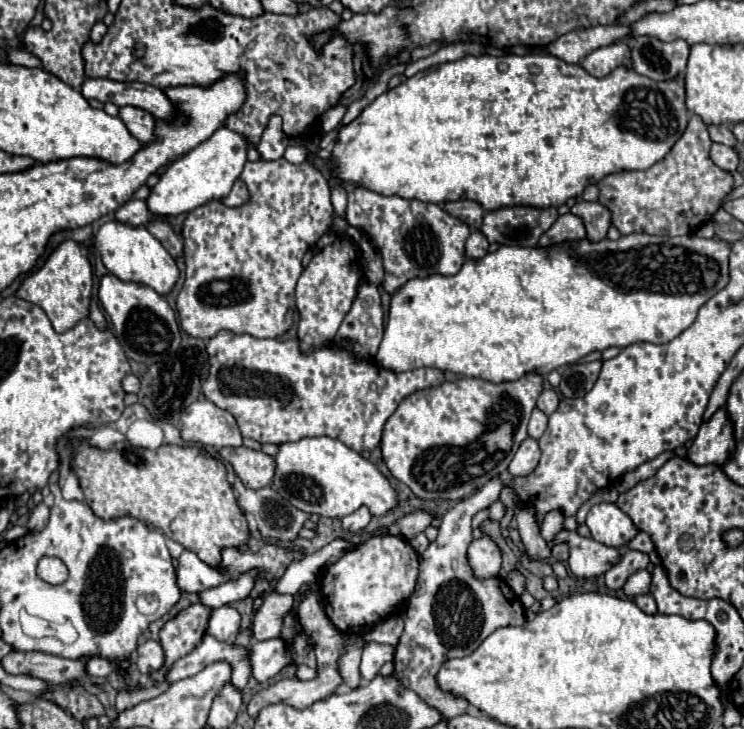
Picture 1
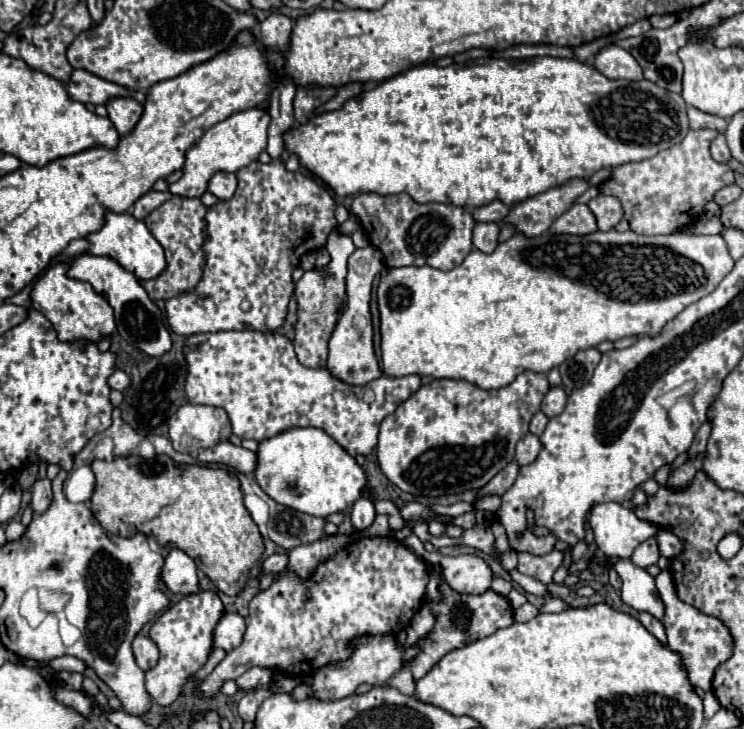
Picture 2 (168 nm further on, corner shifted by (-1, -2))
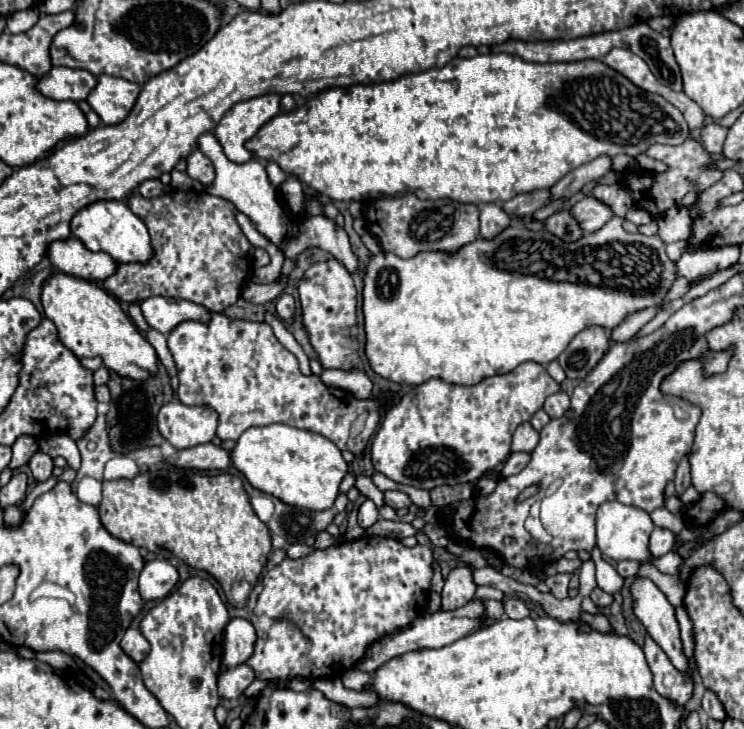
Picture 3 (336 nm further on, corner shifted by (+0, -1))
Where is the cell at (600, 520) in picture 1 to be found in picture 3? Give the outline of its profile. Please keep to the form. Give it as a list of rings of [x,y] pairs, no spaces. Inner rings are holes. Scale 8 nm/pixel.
[[[606,502],[596,512],[596,544],[600,552],[616,562],[620,560],[652,560],[648,552],[648,540],[638,540],[634,544],[634,532],[652,532],[654,522],[648,512],[638,510],[634,506],[624,506],[620,502]]]

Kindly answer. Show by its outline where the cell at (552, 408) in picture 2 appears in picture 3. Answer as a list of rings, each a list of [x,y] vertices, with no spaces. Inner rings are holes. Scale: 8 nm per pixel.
[[[556,392],[556,394],[552,394],[552,396],[548,396],[546,398],[546,402],[544,402],[544,412],[550,416],[550,418],[560,418],[566,410],[568,410],[568,406],[570,406],[570,398],[568,398],[568,394],[566,392]]]

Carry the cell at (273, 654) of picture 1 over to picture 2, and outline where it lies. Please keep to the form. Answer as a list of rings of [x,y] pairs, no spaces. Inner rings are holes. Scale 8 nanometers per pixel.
[[[253,667],[249,671],[245,671],[235,683],[239,689],[243,691],[253,691],[253,689],[261,689],[267,687],[273,679],[273,673],[269,669],[261,669],[261,667]]]

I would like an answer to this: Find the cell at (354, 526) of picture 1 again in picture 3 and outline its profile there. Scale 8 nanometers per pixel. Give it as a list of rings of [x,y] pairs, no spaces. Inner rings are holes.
[[[364,500],[362,506],[358,508],[358,526],[360,528],[370,528],[378,520],[378,508],[374,506],[372,500]]]

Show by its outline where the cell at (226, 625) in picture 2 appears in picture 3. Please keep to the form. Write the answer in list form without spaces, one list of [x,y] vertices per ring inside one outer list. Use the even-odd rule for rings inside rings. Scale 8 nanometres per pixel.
[[[232,618],[224,628],[224,666],[242,664],[254,648],[256,632],[250,620]]]

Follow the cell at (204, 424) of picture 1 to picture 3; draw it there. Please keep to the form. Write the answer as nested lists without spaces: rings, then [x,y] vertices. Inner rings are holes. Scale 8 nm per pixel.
[[[174,400],[158,412],[158,430],[176,450],[212,442],[216,428],[218,412],[206,406],[186,406]]]

